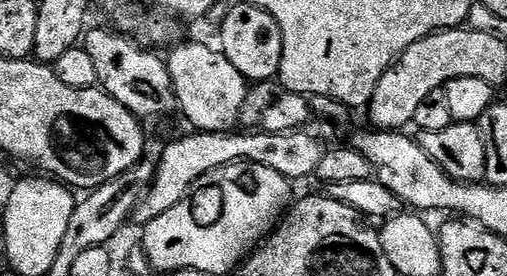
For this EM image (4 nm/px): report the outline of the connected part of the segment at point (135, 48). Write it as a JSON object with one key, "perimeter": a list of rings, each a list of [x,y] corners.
{"perimeter":[[[88,28],[81,41],[81,47],[89,51],[93,64],[97,67],[98,88],[117,99],[121,107],[140,119],[163,117],[171,112],[174,114],[177,109],[175,92],[173,79],[169,79],[166,60],[162,56],[158,57],[155,54],[158,52],[144,47],[138,40],[120,35],[114,28],[106,28]]]}

